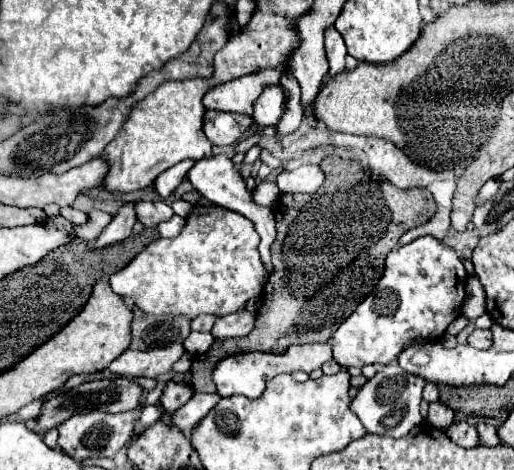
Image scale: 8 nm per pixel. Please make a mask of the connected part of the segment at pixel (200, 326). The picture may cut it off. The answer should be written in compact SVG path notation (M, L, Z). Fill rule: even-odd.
M200 315L200 317L196 317L192 321L190 327L192 327L192 331L210 331L212 325L214 325L214 321L216 321L214 315Z

